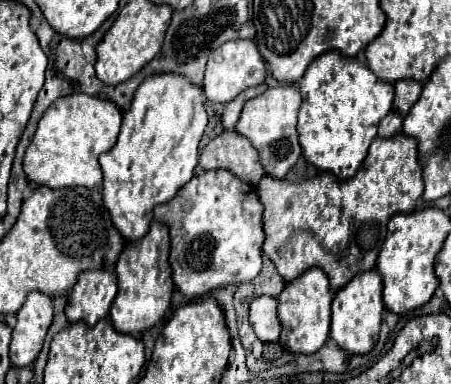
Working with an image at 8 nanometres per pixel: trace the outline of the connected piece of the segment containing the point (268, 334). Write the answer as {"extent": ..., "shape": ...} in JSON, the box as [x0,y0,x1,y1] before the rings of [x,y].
{"extent":[250,296,282,342],"shape":[[[260,296],[250,306],[250,324],[262,342],[278,342],[282,334],[282,324],[276,310],[278,302],[270,296]]]}

